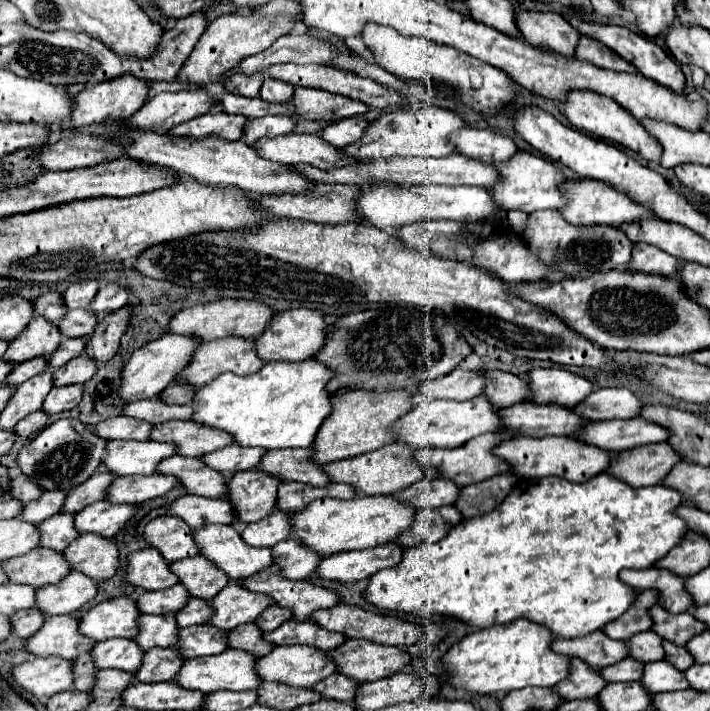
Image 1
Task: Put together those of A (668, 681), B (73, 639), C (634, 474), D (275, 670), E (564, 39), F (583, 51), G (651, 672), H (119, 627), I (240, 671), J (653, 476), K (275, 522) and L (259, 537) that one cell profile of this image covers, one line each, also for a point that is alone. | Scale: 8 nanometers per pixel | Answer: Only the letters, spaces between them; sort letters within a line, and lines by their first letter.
A G
B
C J
D
E
F
H
I
K L

